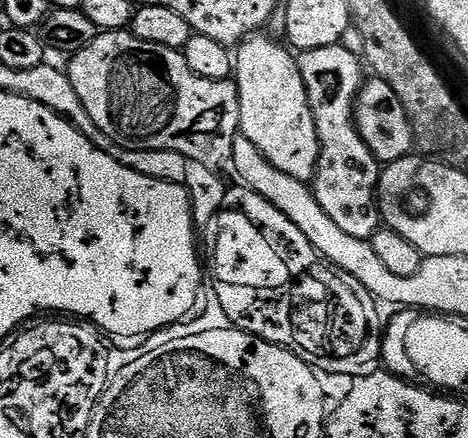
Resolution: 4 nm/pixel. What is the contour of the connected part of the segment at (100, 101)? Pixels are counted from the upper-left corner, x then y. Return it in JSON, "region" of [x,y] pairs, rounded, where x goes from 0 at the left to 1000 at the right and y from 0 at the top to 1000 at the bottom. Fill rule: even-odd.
{"region":[[[276,66],[214,73],[203,84],[203,94],[194,94],[194,103],[186,103],[186,112],[162,119],[150,135],[156,137],[150,139],[147,153],[143,151],[143,169],[160,212],[169,221],[169,231],[177,240],[177,249],[186,249],[186,267],[194,267],[194,276],[203,276],[207,292],[231,317],[252,326],[267,342],[372,345],[389,354],[406,374],[423,372],[429,381],[472,381],[481,370],[491,370],[498,363],[498,333],[511,315],[515,251],[511,249],[506,194],[496,178],[485,178],[476,185],[442,185],[442,176],[425,176],[425,167],[408,167],[408,148],[400,148],[400,139],[387,116],[357,112],[348,103],[323,103],[323,94],[297,94],[297,84],[288,84],[282,68]]]}

